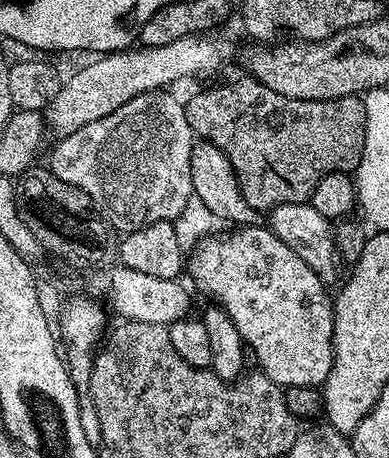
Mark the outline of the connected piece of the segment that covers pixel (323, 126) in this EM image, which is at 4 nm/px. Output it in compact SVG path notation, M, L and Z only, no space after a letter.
M233 79L210 91L197 91L184 100L185 116L198 140L209 140L227 155L234 166L239 189L246 204L258 213L284 203L307 203L312 200L315 185L331 173L356 172L363 157L367 133L367 109L364 98L348 95L327 101L303 101L283 97L275 89L267 89L258 79Z

